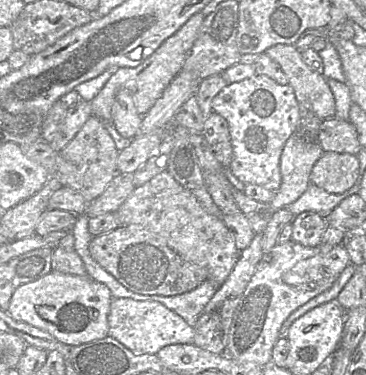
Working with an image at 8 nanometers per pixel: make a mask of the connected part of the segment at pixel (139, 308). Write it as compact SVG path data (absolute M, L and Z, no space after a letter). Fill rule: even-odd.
M112 298L108 314L108 336L115 338L135 354L156 355L168 345L192 344L194 329L159 302Z

